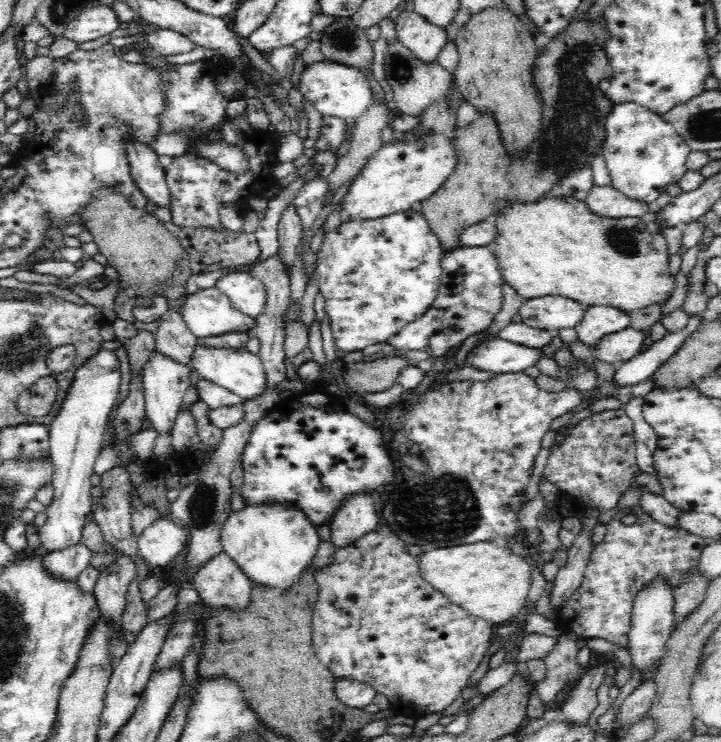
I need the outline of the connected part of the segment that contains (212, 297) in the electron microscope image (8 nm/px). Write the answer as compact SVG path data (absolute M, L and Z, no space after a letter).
M215 286L188 295L183 299L182 306L184 323L199 340L256 328L256 318L235 310L230 299Z

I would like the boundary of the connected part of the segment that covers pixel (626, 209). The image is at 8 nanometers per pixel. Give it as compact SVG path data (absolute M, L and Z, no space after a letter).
M594 185L584 201L592 213L606 218L646 217L650 210L648 203L630 199L612 185Z

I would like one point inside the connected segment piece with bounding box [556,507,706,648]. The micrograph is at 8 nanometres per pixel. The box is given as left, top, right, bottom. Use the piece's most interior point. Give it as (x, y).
(630, 556)

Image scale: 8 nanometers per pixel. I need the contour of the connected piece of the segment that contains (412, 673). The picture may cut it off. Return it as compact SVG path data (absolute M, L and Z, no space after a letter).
M376 530L351 545L335 547L332 562L315 572L319 597L313 610L312 636L316 656L335 677L369 684L390 699L393 711L417 719L454 702L484 658L494 633L492 623L471 616L428 584L419 573L419 556L408 553L405 546L393 532L381 535Z

